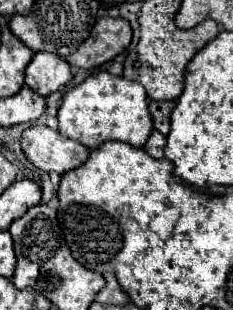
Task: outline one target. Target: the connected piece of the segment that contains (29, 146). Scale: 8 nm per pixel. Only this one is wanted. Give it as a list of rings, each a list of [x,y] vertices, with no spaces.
[[[31,126],[23,132],[21,140],[23,154],[31,164],[43,172],[65,174],[73,168],[79,168],[89,156],[89,150],[47,126]]]

